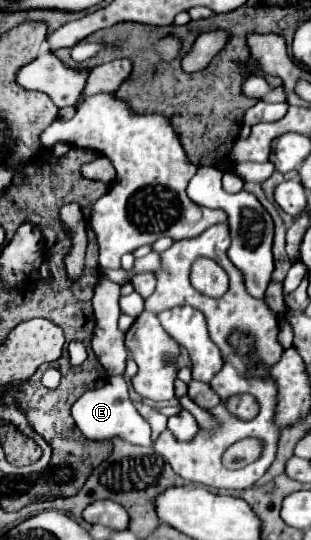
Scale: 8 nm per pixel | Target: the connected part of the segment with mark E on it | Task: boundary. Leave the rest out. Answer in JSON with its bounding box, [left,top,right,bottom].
[72,376,150,446]

